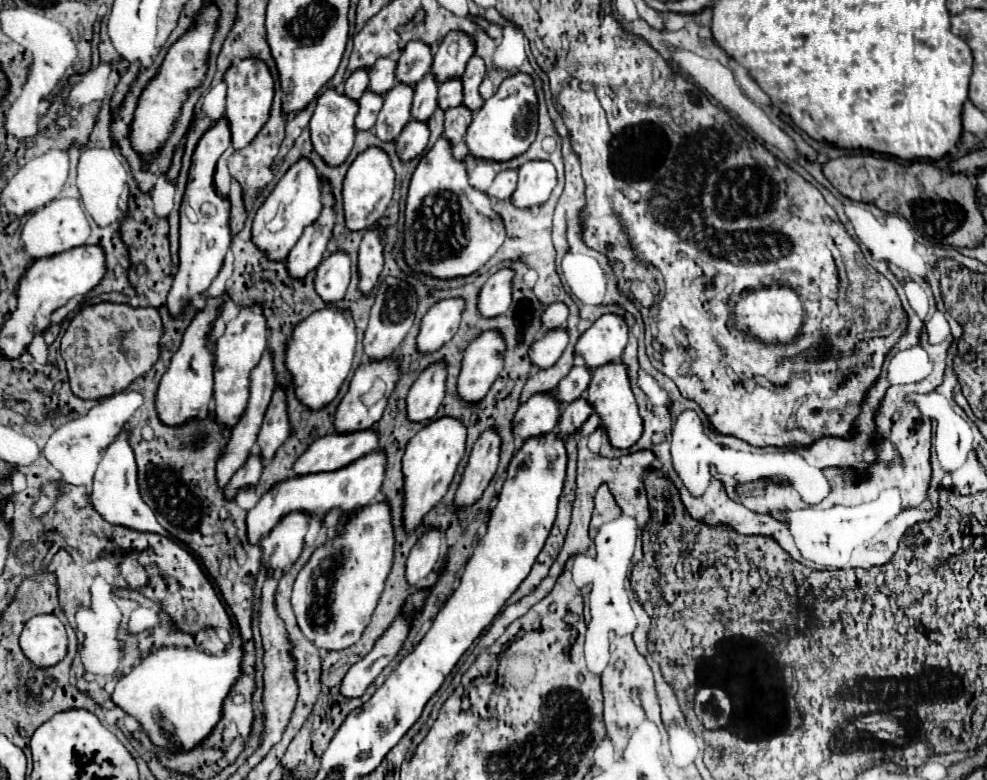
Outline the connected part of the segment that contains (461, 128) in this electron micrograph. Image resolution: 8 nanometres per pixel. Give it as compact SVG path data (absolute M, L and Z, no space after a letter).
M458 105L446 111L446 123L444 123L444 135L452 141L452 145L456 145L458 141L462 141L462 137L466 135L468 125L472 123L472 109L468 109L466 105Z

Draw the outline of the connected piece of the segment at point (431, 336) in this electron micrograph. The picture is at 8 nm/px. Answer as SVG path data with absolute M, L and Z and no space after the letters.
M454 297L454 299L440 299L428 309L428 313L422 319L420 337L418 337L418 345L422 353L432 353L454 337L464 307L466 301L462 297Z

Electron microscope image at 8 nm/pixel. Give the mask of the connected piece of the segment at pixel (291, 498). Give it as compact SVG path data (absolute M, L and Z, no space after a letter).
M376 449L366 453L364 457L348 463L342 469L328 471L328 473L310 473L310 475L294 475L290 479L284 479L276 485L272 485L258 501L254 509L248 511L246 525L248 525L248 539L260 541L284 513L290 513L292 509L304 509L312 515L326 515L332 509L342 509L344 513L352 513L352 509L358 509L360 505L368 505L378 499L382 491L382 481L386 473L386 453Z

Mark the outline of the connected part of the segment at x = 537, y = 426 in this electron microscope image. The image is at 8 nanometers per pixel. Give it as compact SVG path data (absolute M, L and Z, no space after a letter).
M544 391L532 395L520 405L514 417L514 433L522 439L538 437L540 433L550 433L556 429L560 419L562 403L556 399L554 391Z

